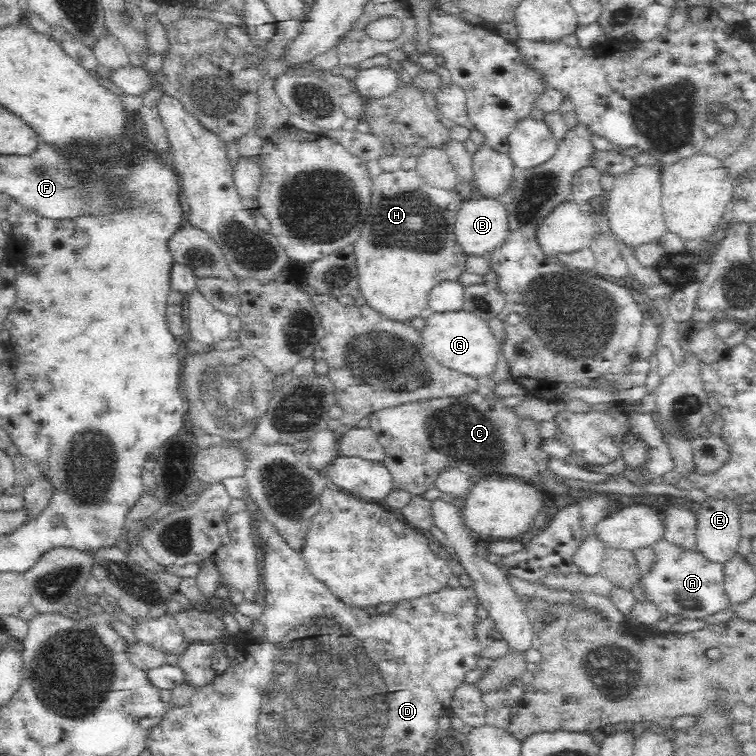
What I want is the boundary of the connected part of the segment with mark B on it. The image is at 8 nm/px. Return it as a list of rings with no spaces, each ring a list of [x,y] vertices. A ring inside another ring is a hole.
[[[464,200],[453,226],[454,239],[467,255],[489,257],[507,238],[507,209],[497,200]]]

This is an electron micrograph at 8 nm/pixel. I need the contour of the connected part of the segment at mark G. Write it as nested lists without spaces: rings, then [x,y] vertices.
[[[434,311],[425,318],[420,336],[423,348],[450,370],[477,377],[477,380],[484,383],[487,383],[495,370],[499,340],[493,335],[487,322],[468,311],[443,313]]]

